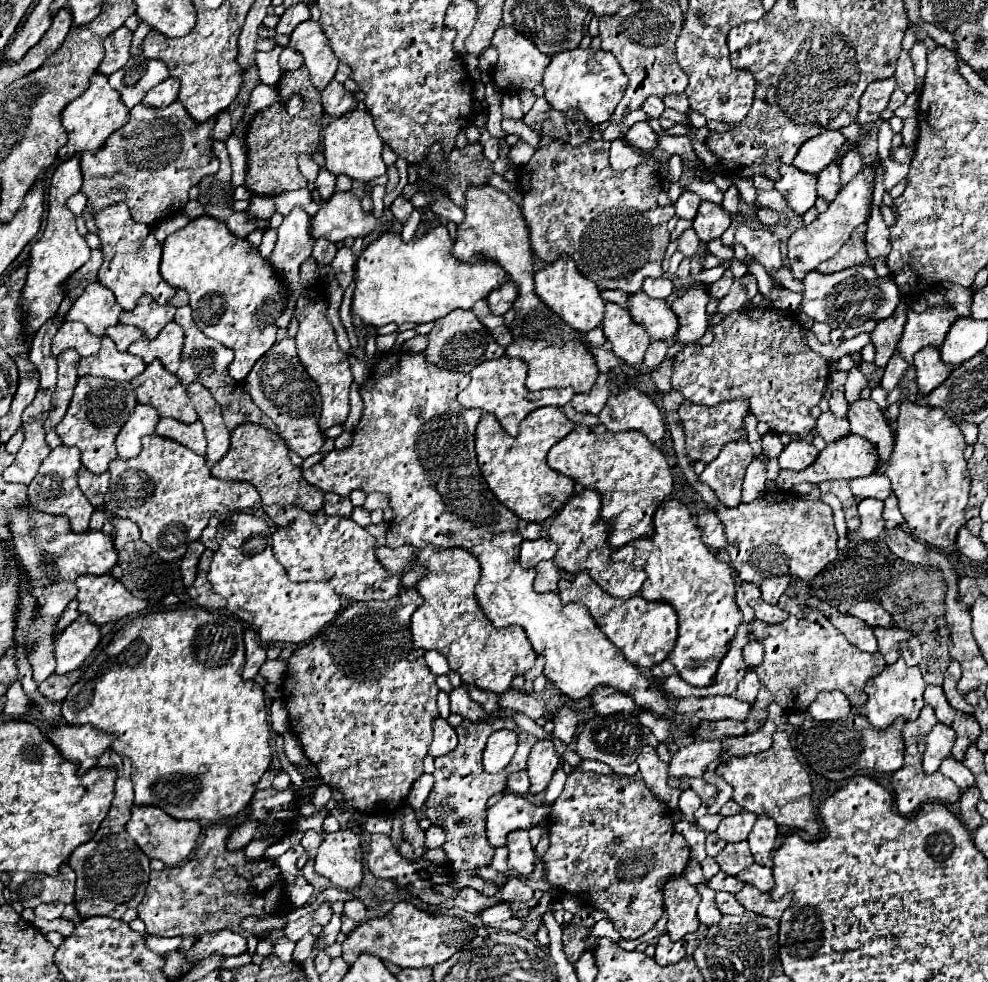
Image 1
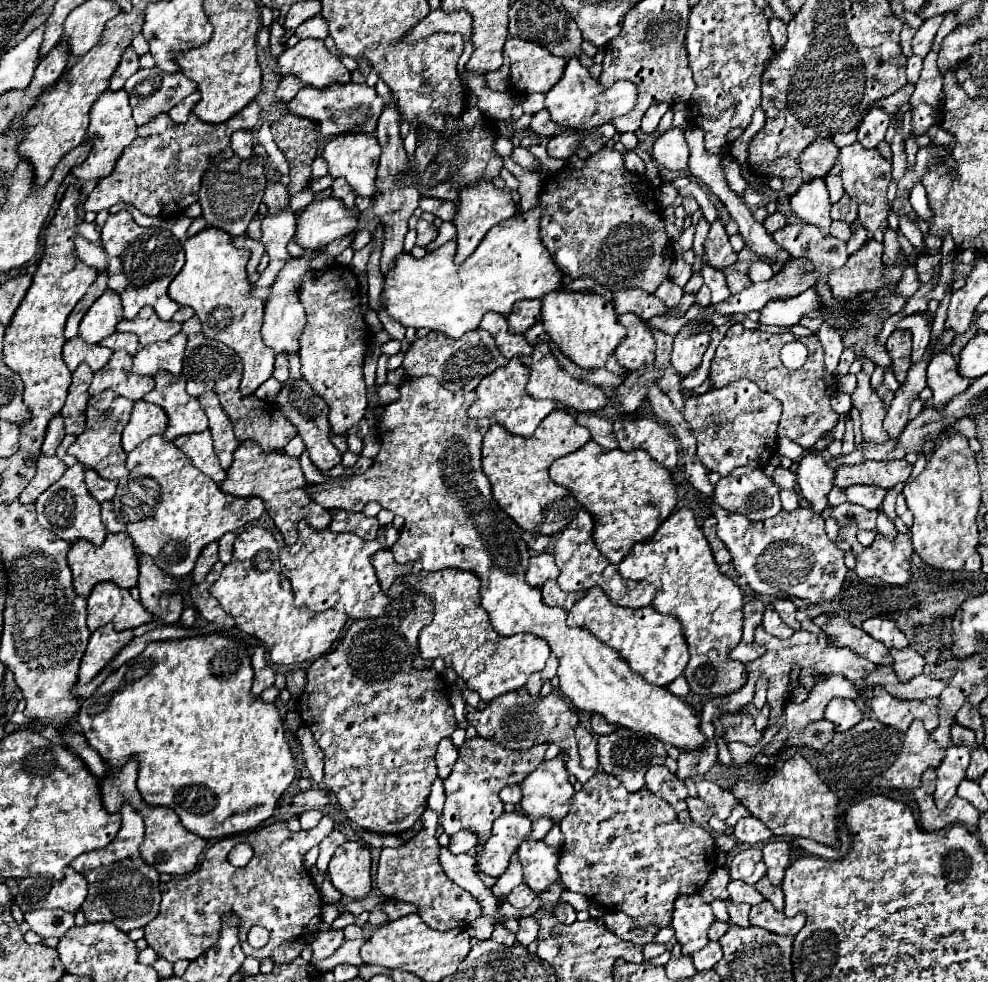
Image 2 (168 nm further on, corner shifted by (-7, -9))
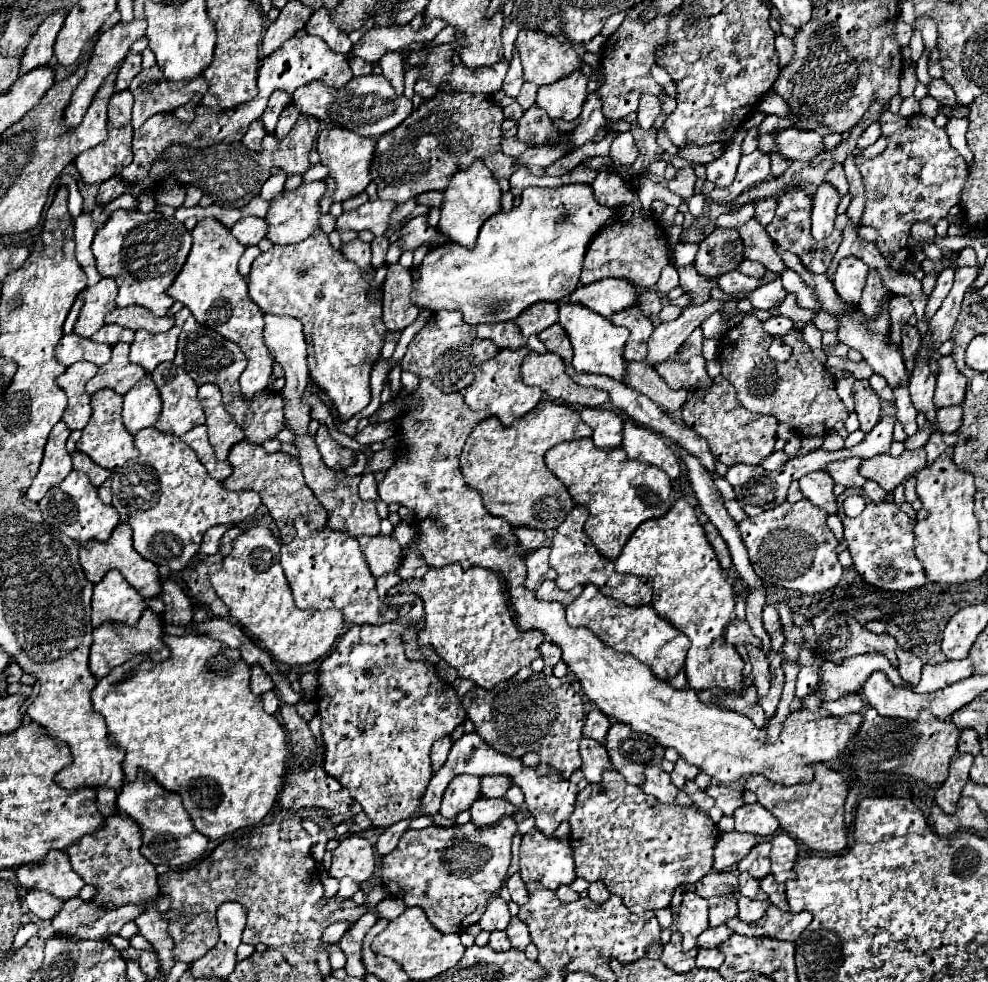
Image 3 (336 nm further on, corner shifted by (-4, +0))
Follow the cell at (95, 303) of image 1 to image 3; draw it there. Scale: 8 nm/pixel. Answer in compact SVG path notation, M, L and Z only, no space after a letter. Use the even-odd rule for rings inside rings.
M103 277L97 285L89 287L83 299L83 307L79 313L79 319L75 323L75 333L81 337L91 337L105 325L105 315L113 311L117 297L117 285L115 279Z

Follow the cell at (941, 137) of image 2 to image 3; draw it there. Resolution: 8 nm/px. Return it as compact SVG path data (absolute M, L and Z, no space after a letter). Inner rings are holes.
M951 117L945 125L945 131L949 135L949 141L951 145L965 157L967 165L971 165L971 151L967 147L967 141L965 141L965 131L967 131L967 119L957 119L957 117Z

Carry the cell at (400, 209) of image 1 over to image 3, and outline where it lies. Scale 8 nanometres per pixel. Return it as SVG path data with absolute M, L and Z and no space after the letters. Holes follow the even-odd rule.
M427 215L413 217L401 231L403 249L417 249L423 243L431 243L431 247L445 243L447 239L427 223Z

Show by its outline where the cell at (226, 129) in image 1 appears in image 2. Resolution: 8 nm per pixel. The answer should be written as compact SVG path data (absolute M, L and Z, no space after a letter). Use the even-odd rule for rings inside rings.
M236 130L232 134L232 150L240 158L250 158L254 154L254 138L250 130Z

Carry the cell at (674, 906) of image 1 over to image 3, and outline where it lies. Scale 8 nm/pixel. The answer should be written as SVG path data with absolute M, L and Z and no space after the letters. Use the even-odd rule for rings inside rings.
M683 893L681 909L677 911L677 929L683 935L683 951L697 947L697 937L709 927L707 901L695 893Z

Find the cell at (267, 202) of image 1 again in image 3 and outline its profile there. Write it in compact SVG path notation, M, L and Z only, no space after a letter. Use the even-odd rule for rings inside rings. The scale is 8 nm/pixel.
M321 229L315 231L315 235L311 235L307 241L301 241L297 245L273 245L253 261L249 273L249 297L261 307L263 313L291 315L303 323L309 353L309 375L313 383L331 397L341 421L351 419L355 413L363 411L369 405L369 373L381 353L383 335L387 331L381 321L381 303L371 303L365 297L369 283L371 277L363 277L353 261L345 259L341 251L333 249Z

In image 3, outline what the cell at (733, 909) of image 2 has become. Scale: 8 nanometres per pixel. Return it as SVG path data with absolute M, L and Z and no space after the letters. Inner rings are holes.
M741 897L737 901L737 907L739 907L739 915L737 917L741 921L745 921L745 923L757 921L757 919L763 917L763 911L767 909L767 905L769 905L769 901L751 901L747 897Z

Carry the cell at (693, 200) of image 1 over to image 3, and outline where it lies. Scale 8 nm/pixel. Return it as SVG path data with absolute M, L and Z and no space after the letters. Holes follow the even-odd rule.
M683 167L675 173L675 177L667 183L669 191L683 197L683 199L689 199L693 195L693 187L695 187L695 181L697 181L697 175L693 171L693 167Z

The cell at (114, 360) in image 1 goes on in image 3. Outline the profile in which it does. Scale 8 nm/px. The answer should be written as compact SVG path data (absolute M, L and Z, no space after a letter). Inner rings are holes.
M117 343L113 347L113 357L109 363L101 365L97 375L87 381L85 389L89 395L93 395L99 389L113 389L119 395L125 395L129 389L133 389L145 375L147 371L127 359L129 355L129 345L127 343Z

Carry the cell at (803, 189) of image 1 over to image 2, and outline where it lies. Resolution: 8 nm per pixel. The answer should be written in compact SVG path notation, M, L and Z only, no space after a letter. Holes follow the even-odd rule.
M814 178L810 182L804 182L800 190L790 198L790 208L796 212L796 216L808 224L818 226L822 232L828 232L830 228L830 196L824 184L824 178Z

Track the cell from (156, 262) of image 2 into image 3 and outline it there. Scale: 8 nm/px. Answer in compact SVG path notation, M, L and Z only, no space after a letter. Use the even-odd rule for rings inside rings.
M117 209L109 215L107 223L95 233L93 255L97 259L97 271L103 277L113 277L119 295L117 305L141 305L163 317L173 305L173 299L165 289L173 283L175 275L181 271L191 247L191 235L183 223L175 221L171 215L163 213L141 213Z

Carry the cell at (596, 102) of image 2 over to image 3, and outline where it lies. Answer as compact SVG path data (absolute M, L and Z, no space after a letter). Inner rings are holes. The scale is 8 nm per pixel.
M573 71L551 85L539 87L537 105L545 109L551 119L575 121L587 101L587 95L587 77L581 71Z

